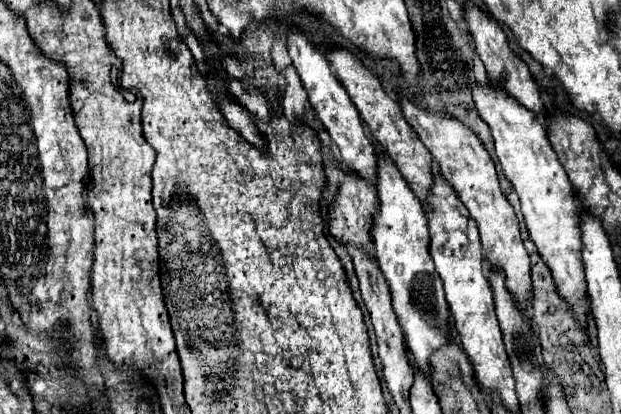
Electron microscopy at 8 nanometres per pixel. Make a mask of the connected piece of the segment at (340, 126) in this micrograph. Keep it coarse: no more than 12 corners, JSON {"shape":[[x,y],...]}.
{"shape":[[302,32],[288,52],[346,170],[376,184],[378,156],[328,60]]}

